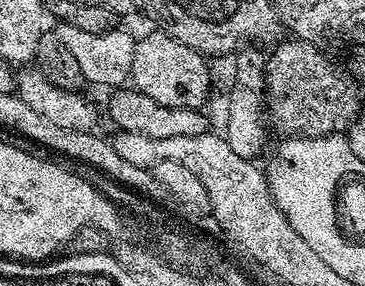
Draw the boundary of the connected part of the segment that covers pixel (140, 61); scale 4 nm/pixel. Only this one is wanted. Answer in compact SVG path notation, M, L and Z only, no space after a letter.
M164 30L156 31L136 41L132 87L147 94L147 98L155 98L159 106L204 109L205 99L209 96L210 61L201 53L191 50L191 46L183 46L183 42L168 36Z

